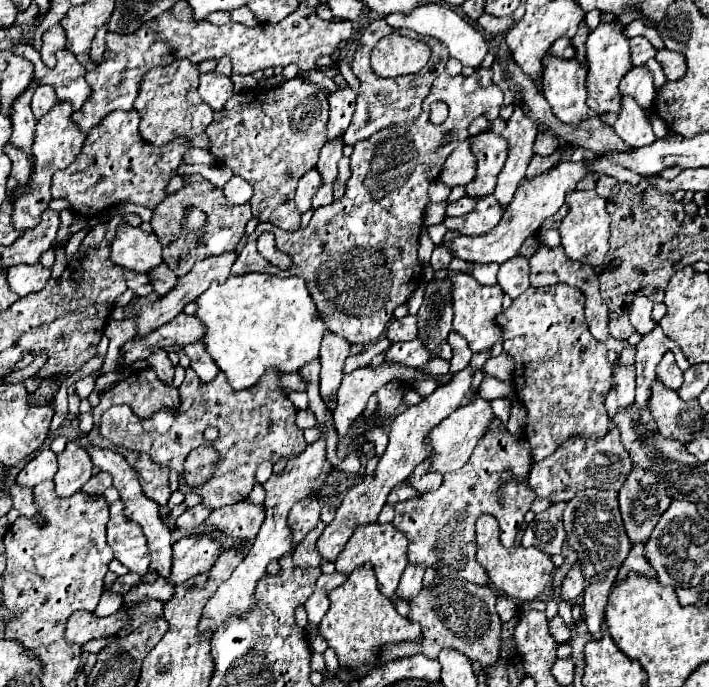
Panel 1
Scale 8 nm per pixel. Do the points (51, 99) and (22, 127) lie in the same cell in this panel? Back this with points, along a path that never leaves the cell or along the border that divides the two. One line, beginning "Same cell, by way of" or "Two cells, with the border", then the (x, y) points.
Two cells, with the border (38, 121), (35, 118), (35, 115), (33, 114), (31, 102), (34, 94), (34, 89), (37, 89), (40, 85)

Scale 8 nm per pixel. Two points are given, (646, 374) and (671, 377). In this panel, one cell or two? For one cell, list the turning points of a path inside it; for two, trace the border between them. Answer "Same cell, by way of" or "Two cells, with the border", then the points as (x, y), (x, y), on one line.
Two cells, with the border (657, 379), (657, 366), (661, 363), (662, 357), (668, 351), (674, 353), (676, 364), (682, 368), (682, 371), (684, 371)

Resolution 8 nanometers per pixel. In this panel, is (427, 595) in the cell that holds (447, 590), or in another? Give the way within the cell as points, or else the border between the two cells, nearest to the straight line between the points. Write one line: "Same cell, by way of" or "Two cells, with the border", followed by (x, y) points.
Same cell, by way of (437, 590)

